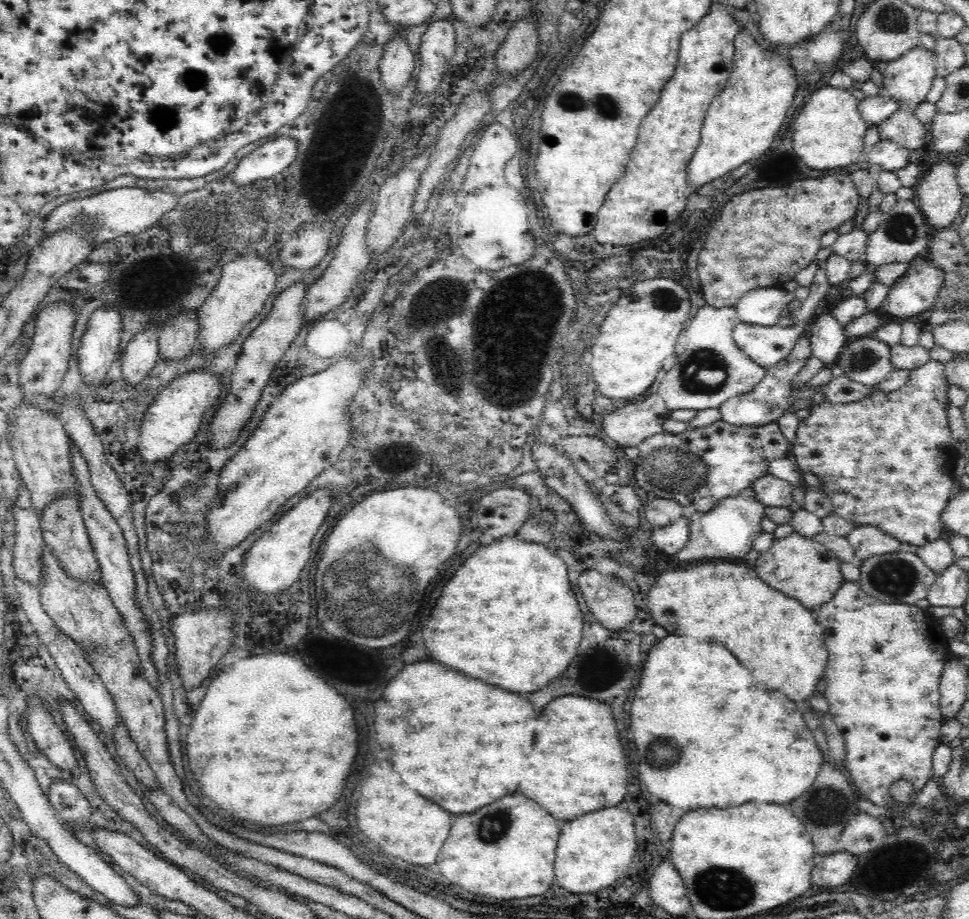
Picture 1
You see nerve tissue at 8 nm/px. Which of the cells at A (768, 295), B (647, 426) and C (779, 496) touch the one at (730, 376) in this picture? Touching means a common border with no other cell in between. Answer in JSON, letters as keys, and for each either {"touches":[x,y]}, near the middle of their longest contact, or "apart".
{"A":{"touches":[736,313]},"B":{"touches":[663,401]},"C":"apart"}

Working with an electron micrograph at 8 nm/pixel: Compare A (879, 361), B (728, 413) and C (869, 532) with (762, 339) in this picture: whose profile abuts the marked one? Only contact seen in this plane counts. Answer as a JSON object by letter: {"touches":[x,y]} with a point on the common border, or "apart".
{"A":"apart","B":{"touches":[790,351]},"C":"apart"}

